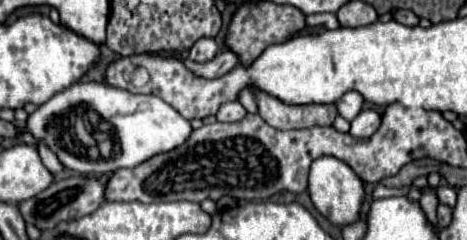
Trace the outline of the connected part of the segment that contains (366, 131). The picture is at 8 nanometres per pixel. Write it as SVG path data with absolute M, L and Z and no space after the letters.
M361 110L351 122L349 134L355 138L369 138L377 132L377 126L381 126L381 114L377 114L375 110Z

